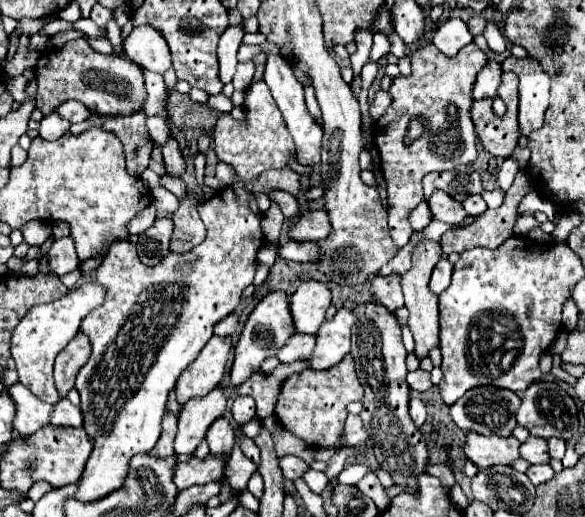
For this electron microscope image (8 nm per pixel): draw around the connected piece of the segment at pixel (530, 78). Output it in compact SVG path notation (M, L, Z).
M533 57L503 59L503 69L519 75L519 127L523 135L539 129L549 107L549 75Z

